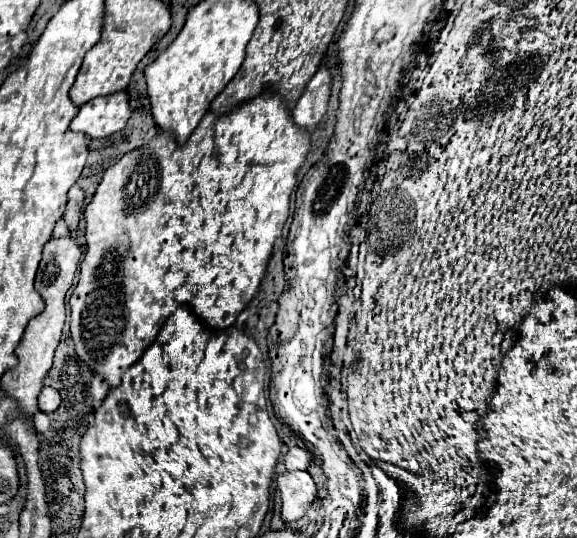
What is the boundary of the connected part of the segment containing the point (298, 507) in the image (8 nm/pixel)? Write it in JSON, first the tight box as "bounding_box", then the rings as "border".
{"bounding_box":[276,470,316,522],"border":[[[286,470],[276,478],[276,484],[282,494],[282,520],[286,522],[302,518],[306,508],[316,500],[316,484],[306,470]]]}

